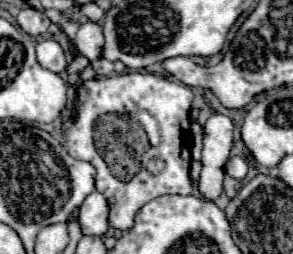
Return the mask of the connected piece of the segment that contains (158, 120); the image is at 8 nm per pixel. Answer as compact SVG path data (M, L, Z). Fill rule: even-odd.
M121 73L115 77L97 77L91 81L83 81L75 95L75 113L67 117L61 125L65 131L67 153L75 159L89 161L95 171L95 189L105 195L111 213L111 227L127 231L133 227L135 213L155 197L161 195L191 195L193 185L189 185L189 167L191 167L191 119L189 109L193 101L193 91L183 83L173 83L167 77L159 77L153 73ZM101 111L129 111L141 127L145 127L149 135L149 151L145 151L145 159L141 161L141 171L137 179L129 183L121 183L109 175L109 167L97 149L93 147L93 119L101 115Z

